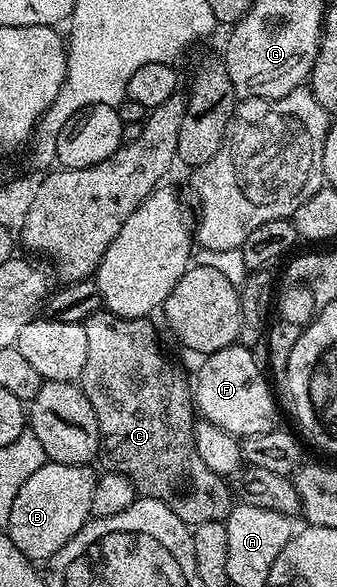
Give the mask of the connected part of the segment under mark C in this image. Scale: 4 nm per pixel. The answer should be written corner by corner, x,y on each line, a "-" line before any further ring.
101,310
90,314
88,319
83,323
86,330
86,366
82,366
82,374
78,383
80,389
86,394
90,406
94,406
94,414
98,418
98,430
100,431
99,463
104,463
103,467
107,471
117,472
126,478
130,478
130,482
135,486
137,493
141,497
157,500
166,506
170,506
170,510
174,510
174,514
178,514
178,518
182,518
182,522
186,525
195,526
202,522
225,521
230,513
232,513
234,507
234,493
229,481
225,477
219,476
217,472
210,470
210,466
206,466
206,462
202,462
202,458
194,446
194,442
192,441
194,408
190,403
189,381
187,384
178,373
172,372
172,364
164,357
164,352
160,349
160,340
156,337
156,328
151,324
152,322
148,318
122,318
121,316
115,316
115,314
107,310

